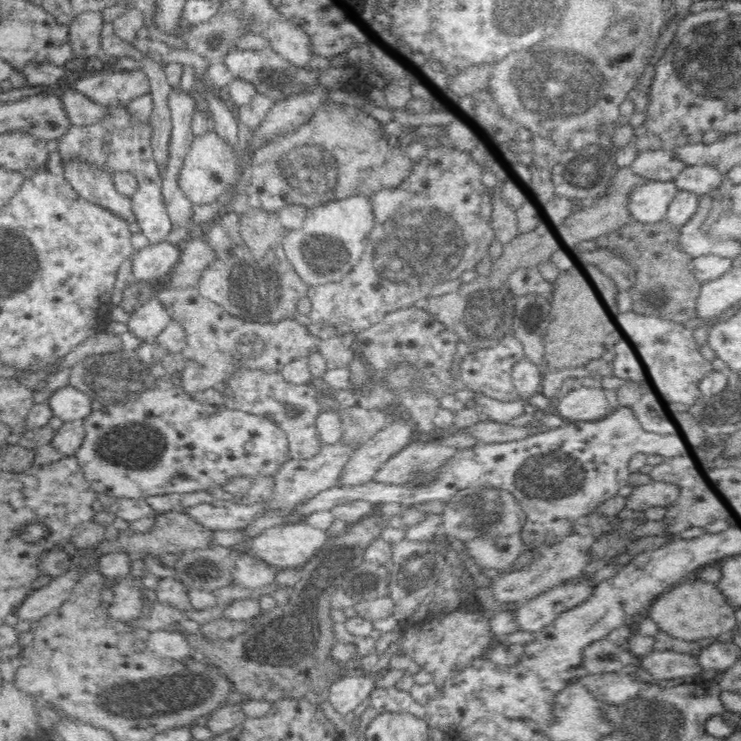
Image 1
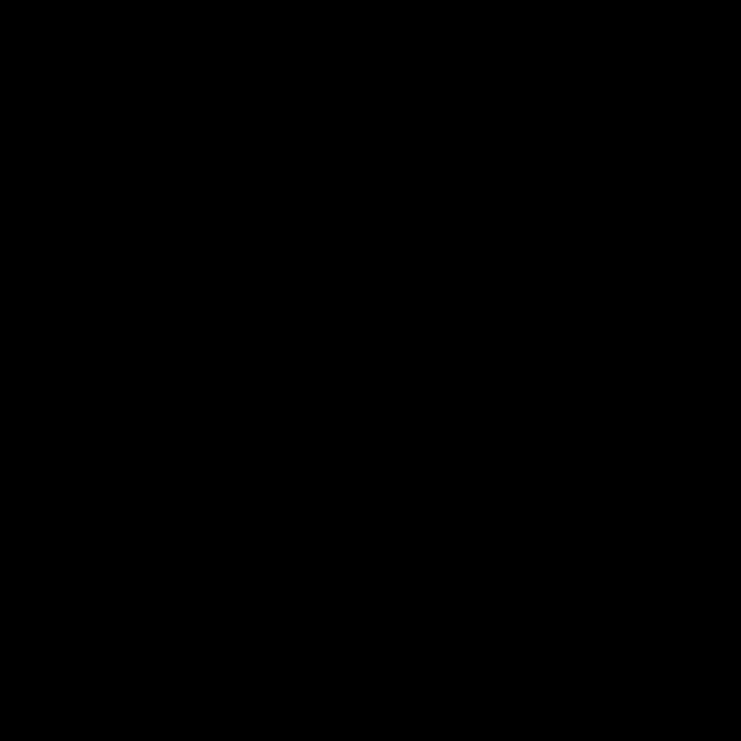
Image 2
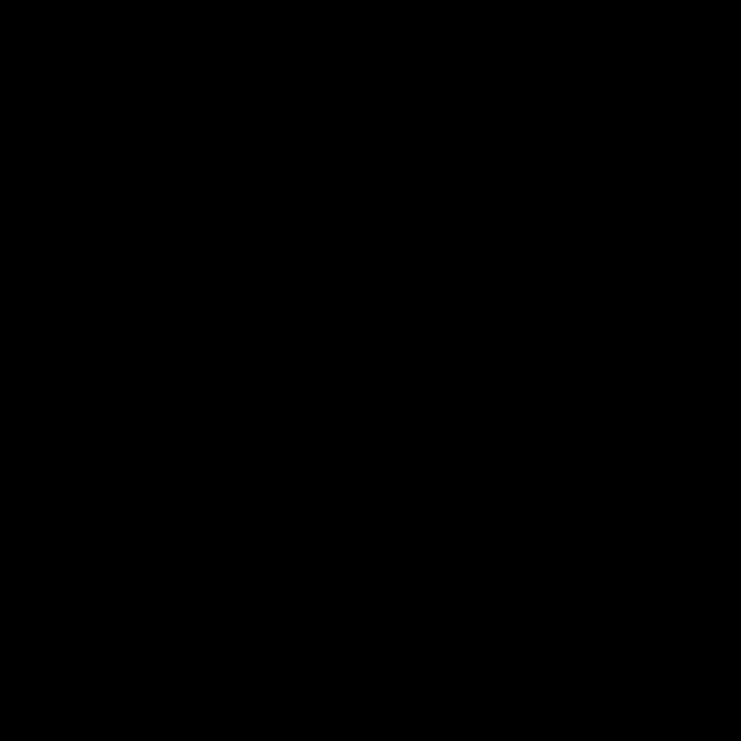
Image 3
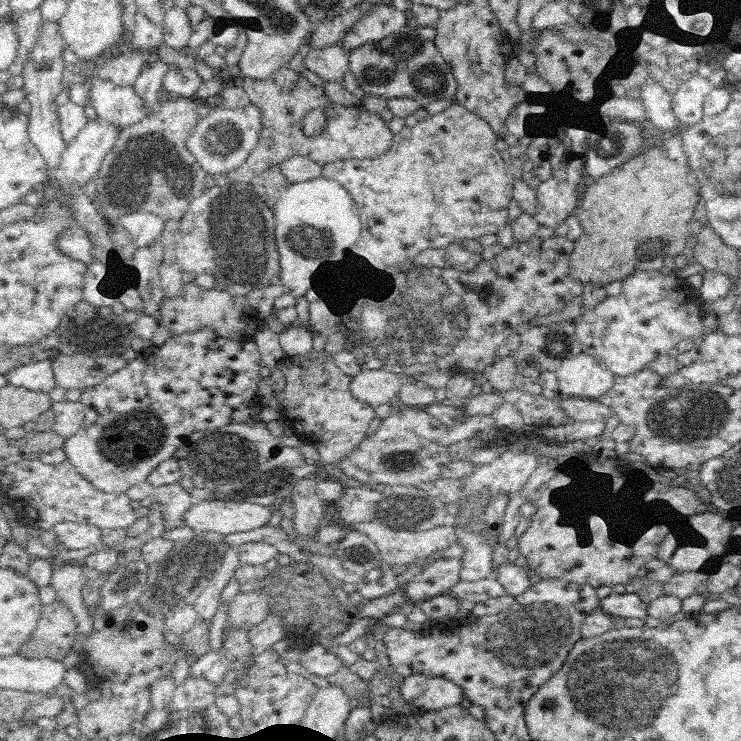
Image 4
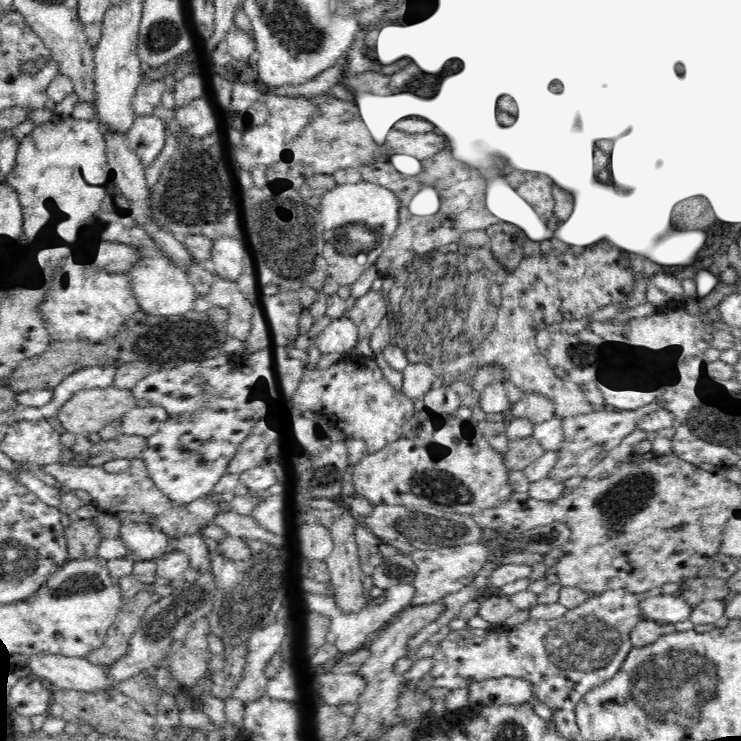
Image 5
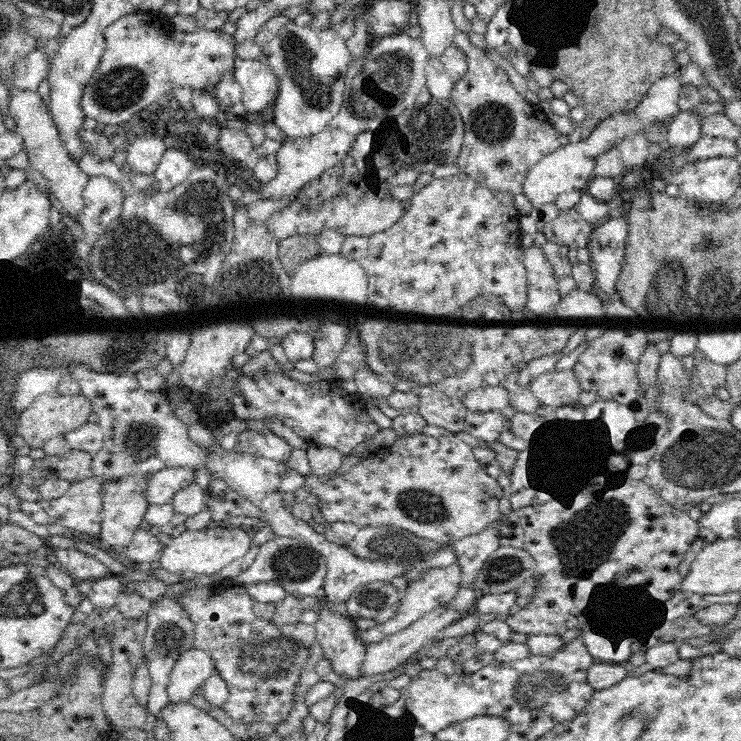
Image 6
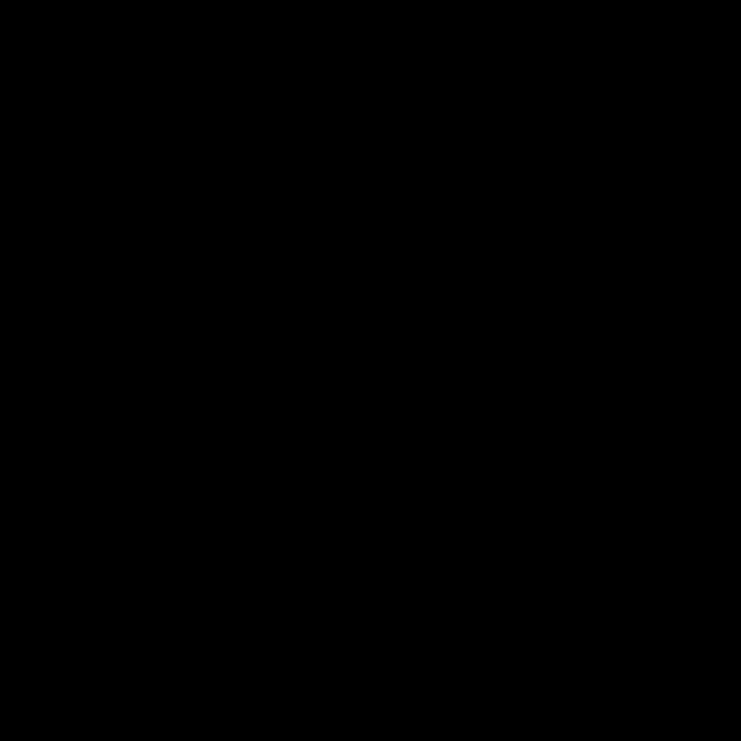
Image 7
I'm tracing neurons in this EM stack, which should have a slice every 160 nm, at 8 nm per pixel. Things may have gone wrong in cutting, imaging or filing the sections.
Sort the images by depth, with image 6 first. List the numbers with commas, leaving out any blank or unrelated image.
6, 5, 4, 1

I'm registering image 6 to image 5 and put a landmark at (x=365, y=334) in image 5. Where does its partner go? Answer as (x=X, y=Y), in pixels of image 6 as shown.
(x=329, y=355)

